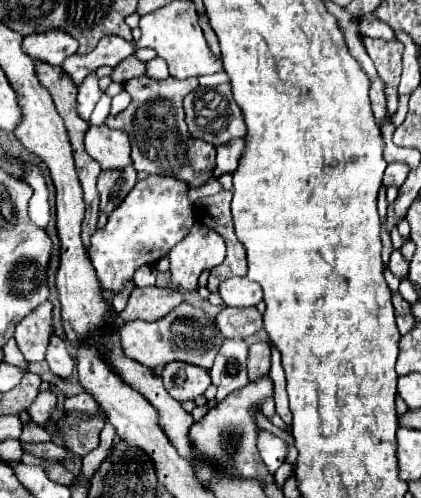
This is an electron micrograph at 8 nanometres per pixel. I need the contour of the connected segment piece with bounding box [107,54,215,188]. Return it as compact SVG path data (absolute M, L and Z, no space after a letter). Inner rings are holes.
M131 54L123 62L119 62L119 66L113 68L113 74L111 74L113 82L123 82L129 78L133 80L125 82L125 90L131 94L131 104L121 114L109 116L107 118L111 122L109 126L119 128L117 126L119 122L125 124L123 120L129 120L131 138L137 136L139 142L145 138L153 138L151 150L155 152L141 152L141 156L149 160L135 160L135 152L131 154L133 166L137 172L147 172L157 176L179 176L183 182L187 182L193 188L205 184L211 178L211 172L215 166L215 146L189 136L189 130L185 126L185 112L183 112L183 98L185 94L189 94L187 80L175 80L175 78L153 80L149 76L141 76L143 72L145 72L145 62L137 60L135 54ZM113 120L115 120L115 126L113 126ZM191 146L197 146L197 150L195 148L191 150Z

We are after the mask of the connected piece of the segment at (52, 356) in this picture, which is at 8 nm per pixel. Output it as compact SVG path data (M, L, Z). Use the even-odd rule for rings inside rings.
M53 336L51 338L49 348L47 348L47 364L49 364L51 372L57 374L59 378L71 376L71 372L75 368L75 360L69 354L69 350L65 348L63 338L59 338L59 336Z

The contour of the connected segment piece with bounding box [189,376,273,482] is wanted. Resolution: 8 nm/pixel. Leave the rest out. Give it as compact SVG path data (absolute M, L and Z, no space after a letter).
M269 376L259 378L257 382L249 382L247 386L235 390L215 408L211 408L203 420L193 424L193 428L189 430L191 442L199 452L207 454L209 460L215 460L215 464L221 464L225 470L231 470L245 478L257 478L259 482L273 482L257 450L259 428L255 424L255 410L267 396L273 396L273 382L269 380Z

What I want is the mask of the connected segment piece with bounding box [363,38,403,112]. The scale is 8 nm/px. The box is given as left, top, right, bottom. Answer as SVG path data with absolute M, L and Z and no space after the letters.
M363 38L363 44L367 48L367 54L375 62L379 78L385 82L385 96L389 102L389 112L395 112L403 46L399 40L373 40L373 38Z

